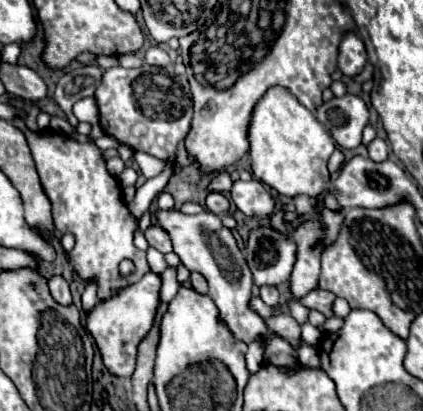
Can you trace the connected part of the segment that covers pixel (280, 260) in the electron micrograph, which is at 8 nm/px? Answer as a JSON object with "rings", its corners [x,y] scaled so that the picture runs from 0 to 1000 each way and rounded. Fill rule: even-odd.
{"rings":[[[608,550],[589,564],[579,633],[598,686],[617,696],[660,696],[678,686],[702,633],[702,594],[641,550]]]}

